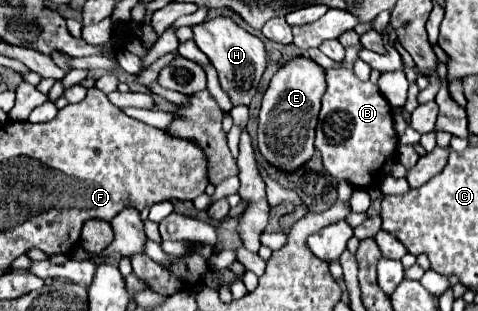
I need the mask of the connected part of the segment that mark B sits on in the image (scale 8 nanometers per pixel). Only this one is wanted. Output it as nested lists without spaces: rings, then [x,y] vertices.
[[[352,46],[338,68],[326,72],[326,92],[322,96],[320,118],[316,126],[316,150],[322,154],[324,168],[336,180],[348,180],[352,186],[370,188],[378,186],[390,174],[398,160],[398,136],[394,130],[390,104],[372,82],[362,82],[354,76],[352,68],[363,47]]]

